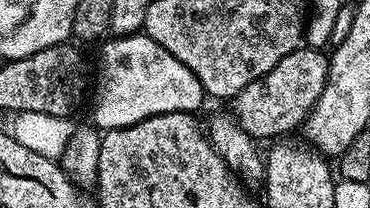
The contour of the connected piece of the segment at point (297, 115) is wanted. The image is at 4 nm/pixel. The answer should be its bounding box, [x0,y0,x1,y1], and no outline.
[233,45,328,141]

